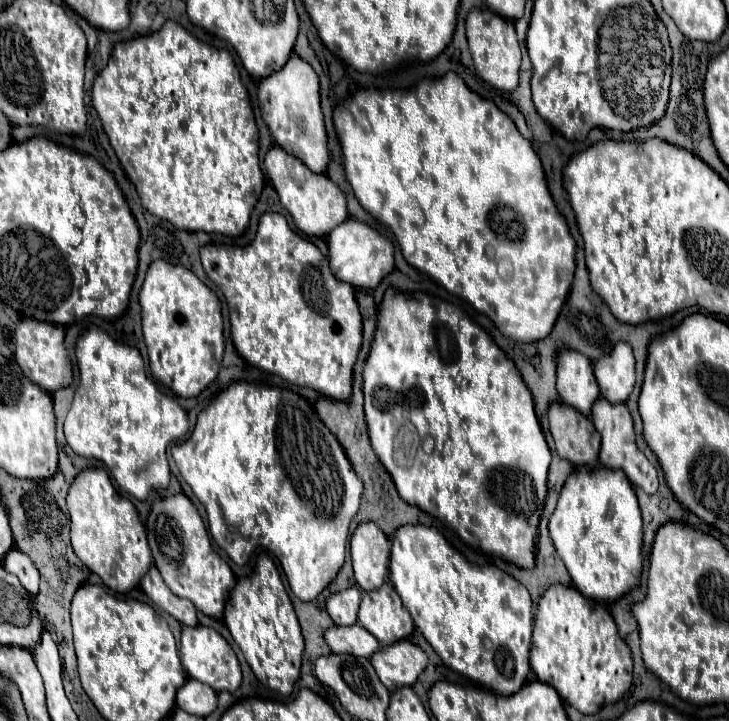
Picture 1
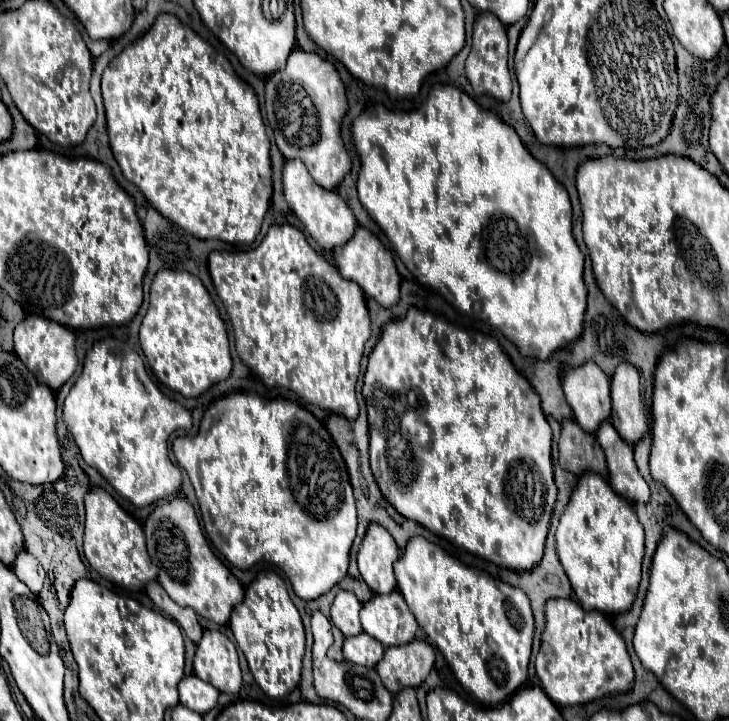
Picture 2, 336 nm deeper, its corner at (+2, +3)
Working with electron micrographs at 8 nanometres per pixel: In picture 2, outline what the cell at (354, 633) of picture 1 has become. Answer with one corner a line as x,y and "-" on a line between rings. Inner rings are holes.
366,633
354,635
354,637
346,637
344,639
344,659
362,667
376,667
380,657
384,655
384,647
382,643
378,643
376,639
372,639

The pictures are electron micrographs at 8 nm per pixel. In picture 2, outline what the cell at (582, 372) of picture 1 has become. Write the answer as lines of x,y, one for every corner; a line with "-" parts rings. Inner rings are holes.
588,361
582,367
564,371
562,387
576,423
586,433
596,433
596,429
610,419
610,381
596,363

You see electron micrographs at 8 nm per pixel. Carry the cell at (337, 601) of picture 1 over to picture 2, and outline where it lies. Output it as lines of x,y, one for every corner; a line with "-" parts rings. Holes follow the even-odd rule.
338,591
332,607
330,607
330,621
344,633
344,637
358,635
362,631
360,625
360,601
350,591

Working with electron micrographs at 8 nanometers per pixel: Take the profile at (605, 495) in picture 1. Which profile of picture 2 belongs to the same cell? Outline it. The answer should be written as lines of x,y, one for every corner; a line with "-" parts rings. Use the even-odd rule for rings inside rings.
586,473
580,477
578,487
574,489
562,517
560,525
556,529
556,549
560,563
572,583
572,591
576,601
588,609
588,611
600,611
604,615
618,615
626,613
638,591
640,583
640,567
644,557
644,529
636,517
634,505
630,501
624,501
614,489
604,481
598,473

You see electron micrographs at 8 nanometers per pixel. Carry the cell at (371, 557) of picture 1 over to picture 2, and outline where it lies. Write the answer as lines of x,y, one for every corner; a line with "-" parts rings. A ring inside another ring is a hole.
370,523
358,551
358,569
374,593
392,593
396,577
392,571
400,549
392,535
378,523

